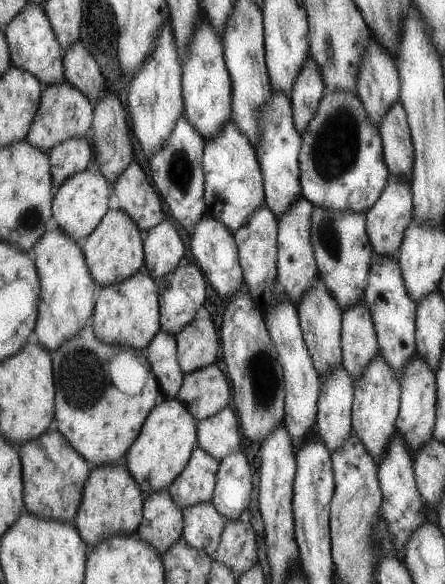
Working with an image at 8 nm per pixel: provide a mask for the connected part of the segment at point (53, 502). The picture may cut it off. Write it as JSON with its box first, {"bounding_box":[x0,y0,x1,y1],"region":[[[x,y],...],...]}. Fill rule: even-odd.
{"bounding_box":[17,427,91,524],"region":[[[51,427],[43,435],[31,441],[25,441],[17,450],[22,468],[23,510],[35,517],[71,524],[80,503],[82,486],[87,480],[91,467],[84,458],[79,458],[79,454],[75,454],[75,450],[71,450],[67,446],[67,442],[63,442],[63,438],[59,438],[59,436],[57,430]],[[65,486],[73,486],[71,500],[61,496],[61,490]]]}

